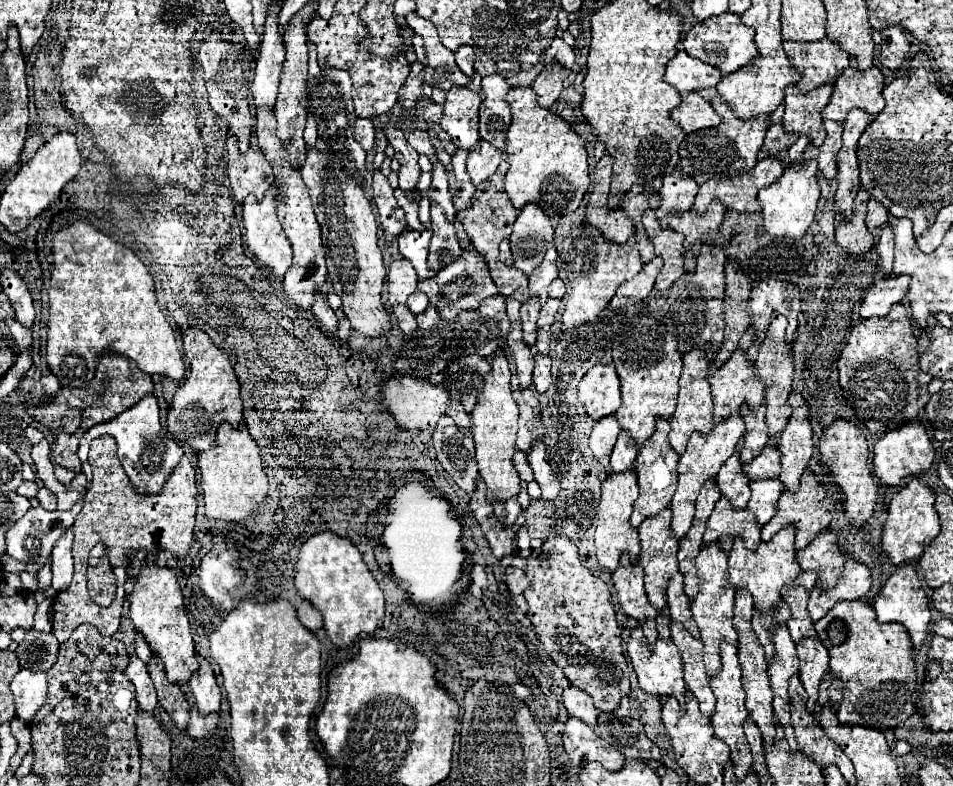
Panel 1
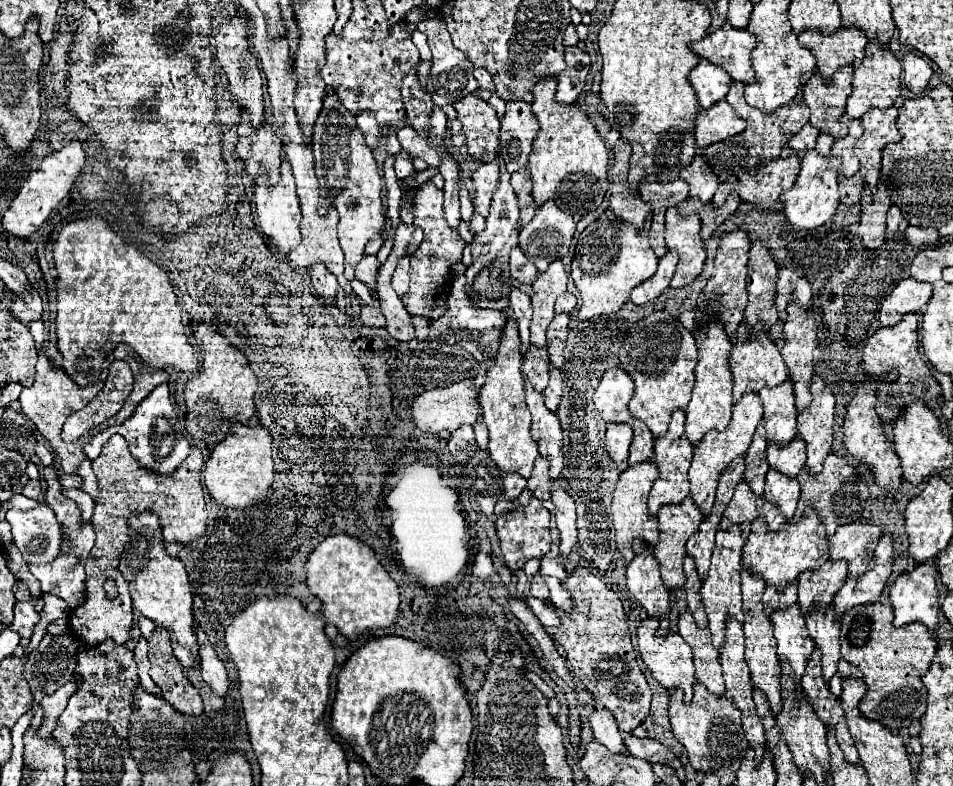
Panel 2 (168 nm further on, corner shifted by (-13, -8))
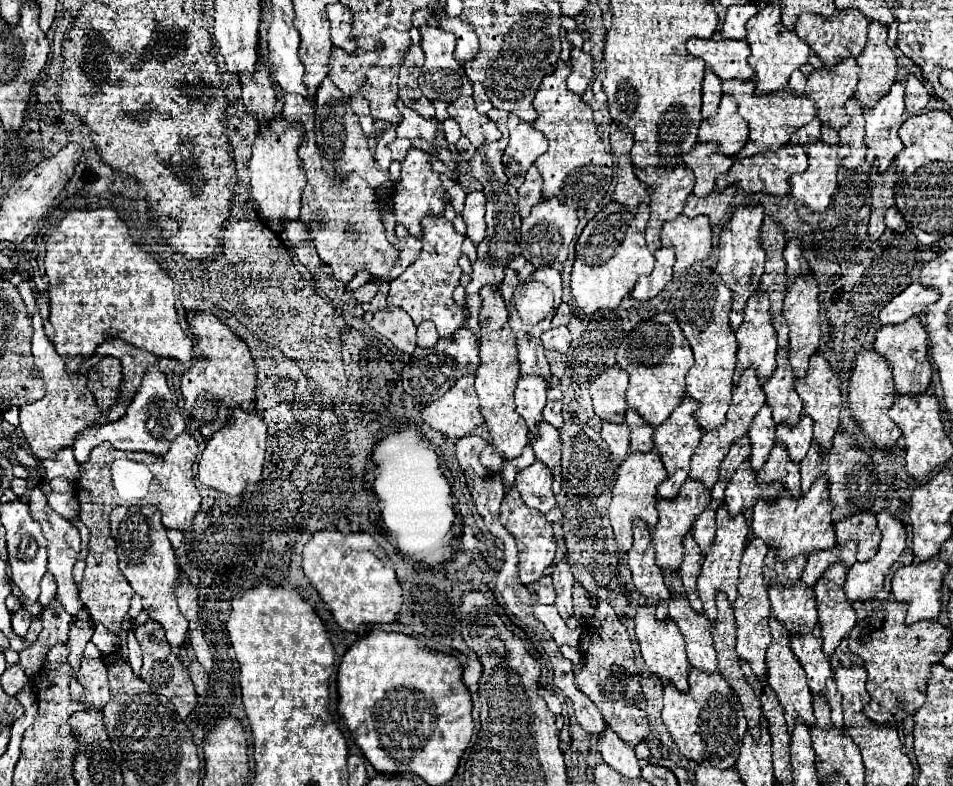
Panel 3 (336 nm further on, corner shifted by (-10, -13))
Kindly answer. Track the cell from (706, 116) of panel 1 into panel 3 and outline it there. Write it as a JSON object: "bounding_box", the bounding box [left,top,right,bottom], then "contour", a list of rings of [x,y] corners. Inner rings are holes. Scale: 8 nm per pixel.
{"bounding_box":[698,93,748,157],"contour":[[[728,93],[722,95],[718,113],[708,117],[700,125],[698,133],[700,143],[716,143],[724,155],[732,157],[742,151],[748,141],[748,125],[738,113],[736,99]]]}

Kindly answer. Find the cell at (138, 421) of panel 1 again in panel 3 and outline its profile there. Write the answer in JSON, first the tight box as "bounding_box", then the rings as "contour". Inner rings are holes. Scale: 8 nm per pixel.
{"bounding_box":[72,363,186,463],"contour":[[[154,363],[154,365],[146,367],[142,385],[140,385],[138,393],[134,395],[132,403],[128,405],[126,413],[114,423],[90,425],[90,427],[82,429],[76,435],[72,449],[74,449],[74,457],[78,463],[88,459],[92,447],[96,447],[98,443],[104,443],[104,439],[108,439],[112,443],[112,447],[120,449],[120,451],[144,451],[144,453],[164,455],[164,451],[168,451],[168,443],[184,429],[186,429],[184,419],[172,401],[172,393],[170,393],[170,387],[166,385],[166,377],[160,371],[158,363]]]}

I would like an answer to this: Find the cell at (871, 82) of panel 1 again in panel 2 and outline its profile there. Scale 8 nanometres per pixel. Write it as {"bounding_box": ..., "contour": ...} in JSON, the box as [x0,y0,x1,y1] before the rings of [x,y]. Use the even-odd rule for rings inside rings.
{"bounding_box":[847,42,901,118],"contour":[[[869,42],[863,62],[857,64],[855,72],[853,72],[853,92],[847,100],[849,118],[861,118],[871,108],[887,110],[895,104],[899,94],[901,94],[901,64],[899,64],[899,60],[889,52],[889,46],[879,46],[877,42]]]}

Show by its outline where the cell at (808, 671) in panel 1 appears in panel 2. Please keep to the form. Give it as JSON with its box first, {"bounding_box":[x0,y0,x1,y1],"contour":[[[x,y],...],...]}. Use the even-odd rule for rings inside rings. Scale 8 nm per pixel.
{"bounding_box":[807,606,839,684],"contour":[[[831,606],[827,610],[811,610],[807,618],[807,630],[817,650],[823,654],[823,680],[829,684],[837,672],[839,662],[839,622],[833,618]]]}

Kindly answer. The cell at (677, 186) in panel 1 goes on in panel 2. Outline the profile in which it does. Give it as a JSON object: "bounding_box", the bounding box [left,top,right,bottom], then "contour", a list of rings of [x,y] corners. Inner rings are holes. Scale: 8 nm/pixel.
{"bounding_box":[679,154,719,204],"contour":[[[699,154],[691,162],[691,166],[681,170],[679,178],[689,184],[689,196],[699,198],[703,204],[711,202],[711,198],[719,186],[719,180],[715,180],[715,174],[711,174],[711,168],[707,166],[705,158]]]}

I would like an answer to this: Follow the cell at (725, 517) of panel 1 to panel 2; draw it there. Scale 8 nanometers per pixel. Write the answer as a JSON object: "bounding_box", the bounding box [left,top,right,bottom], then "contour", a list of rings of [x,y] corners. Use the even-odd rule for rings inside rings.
{"bounding_box":[719,482,785,532],"contour":[[[739,482],[733,494],[733,500],[723,512],[719,528],[727,530],[735,524],[745,524],[745,522],[751,524],[757,518],[765,518],[765,524],[771,532],[777,532],[779,528],[785,526],[785,518],[779,514],[779,510],[775,510],[775,506],[767,506],[763,498],[755,498],[755,494],[751,494],[751,488]]]}

